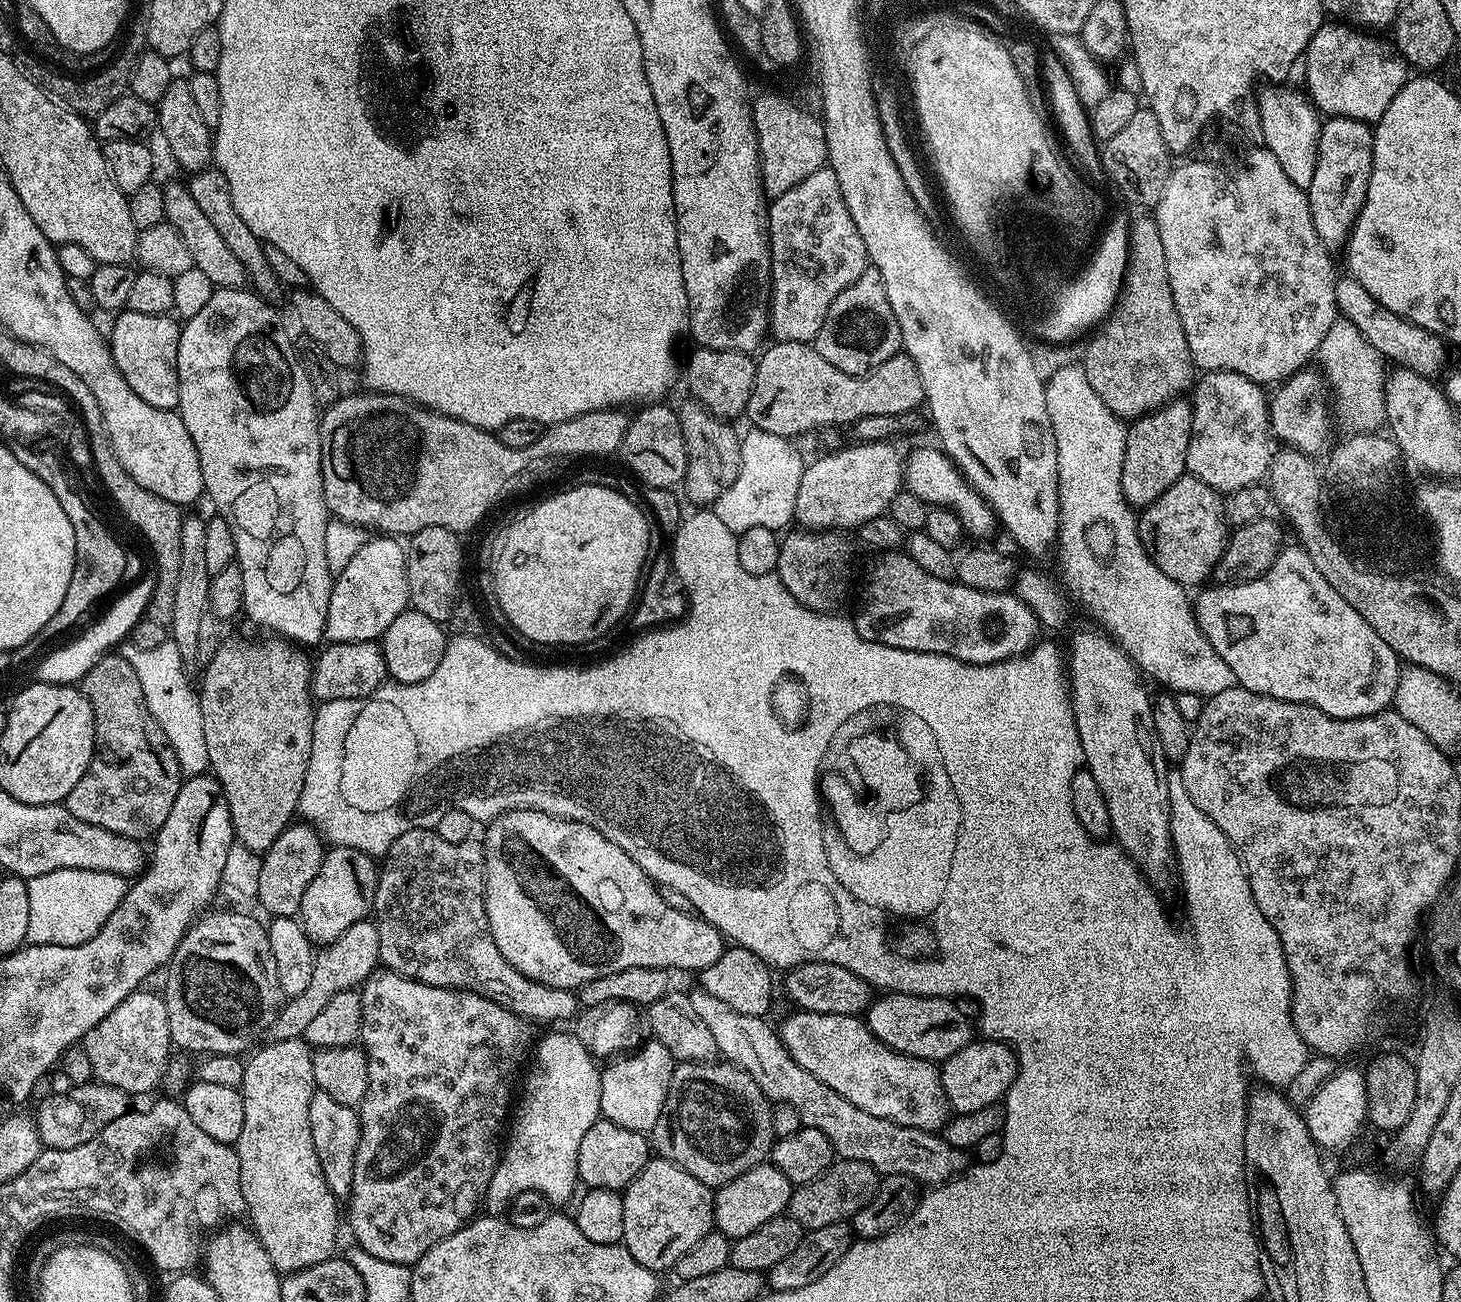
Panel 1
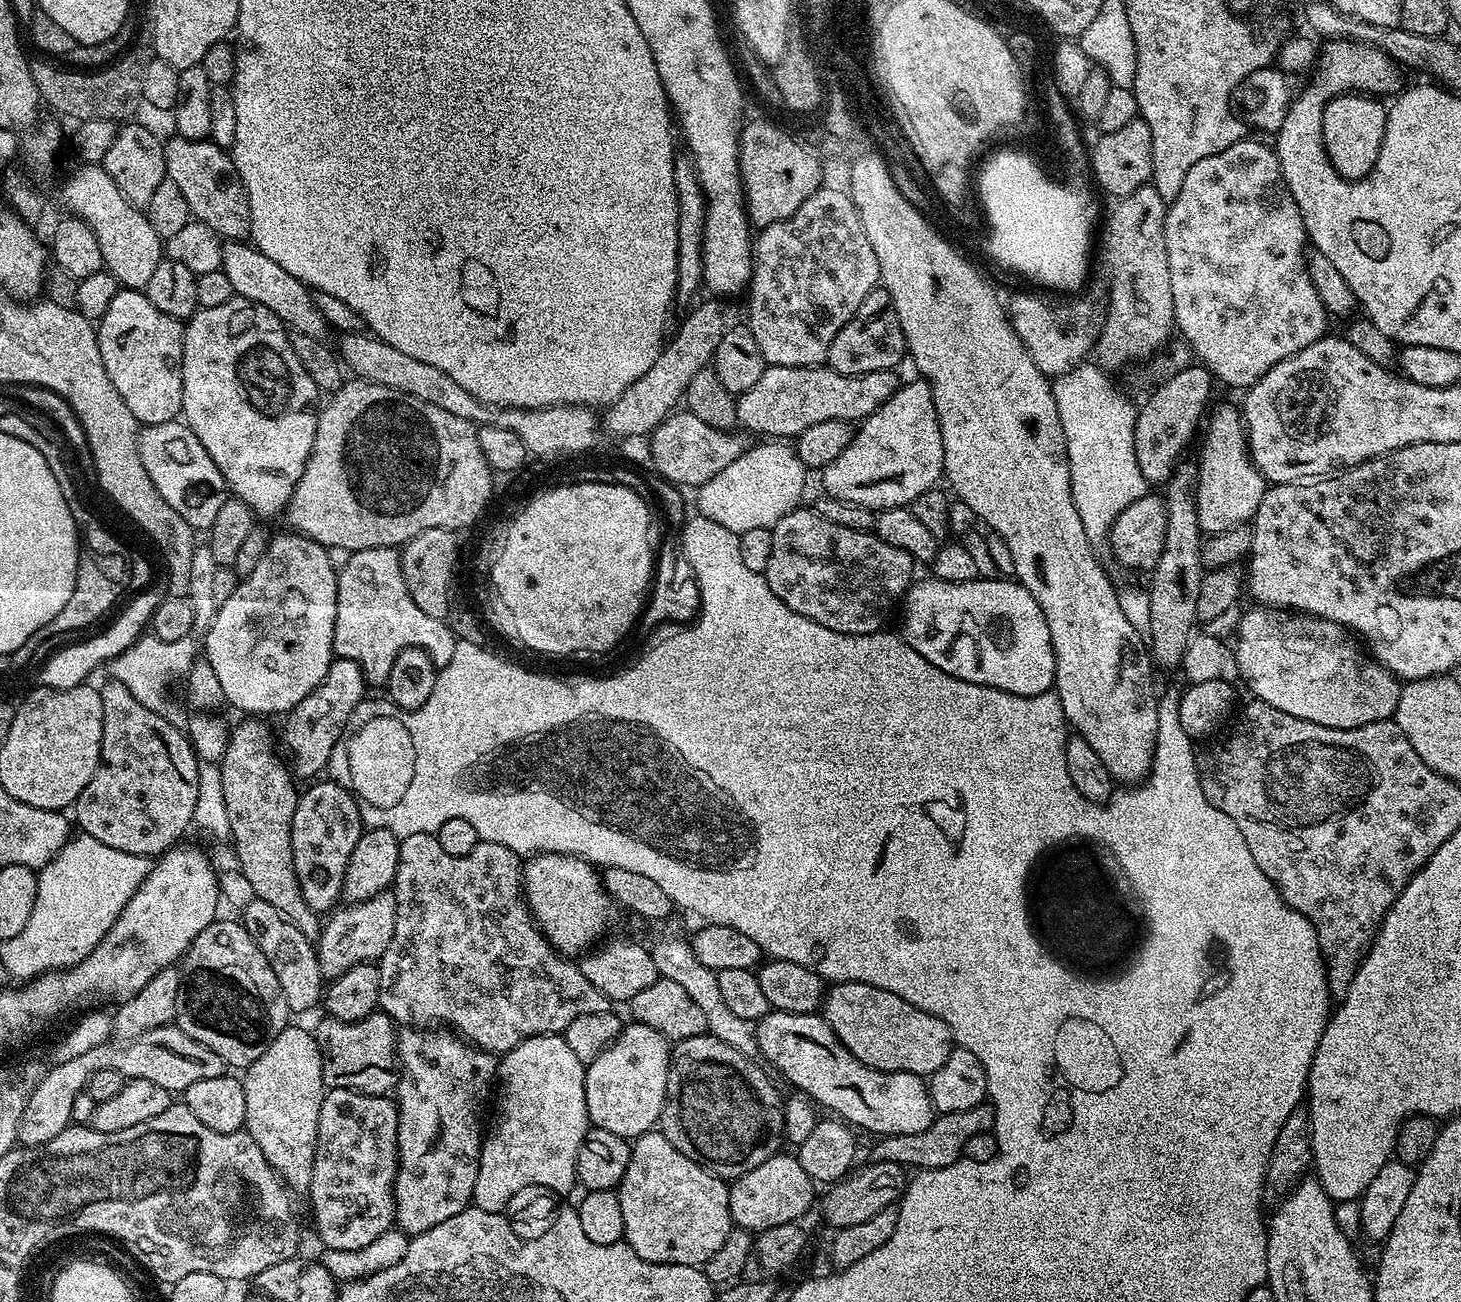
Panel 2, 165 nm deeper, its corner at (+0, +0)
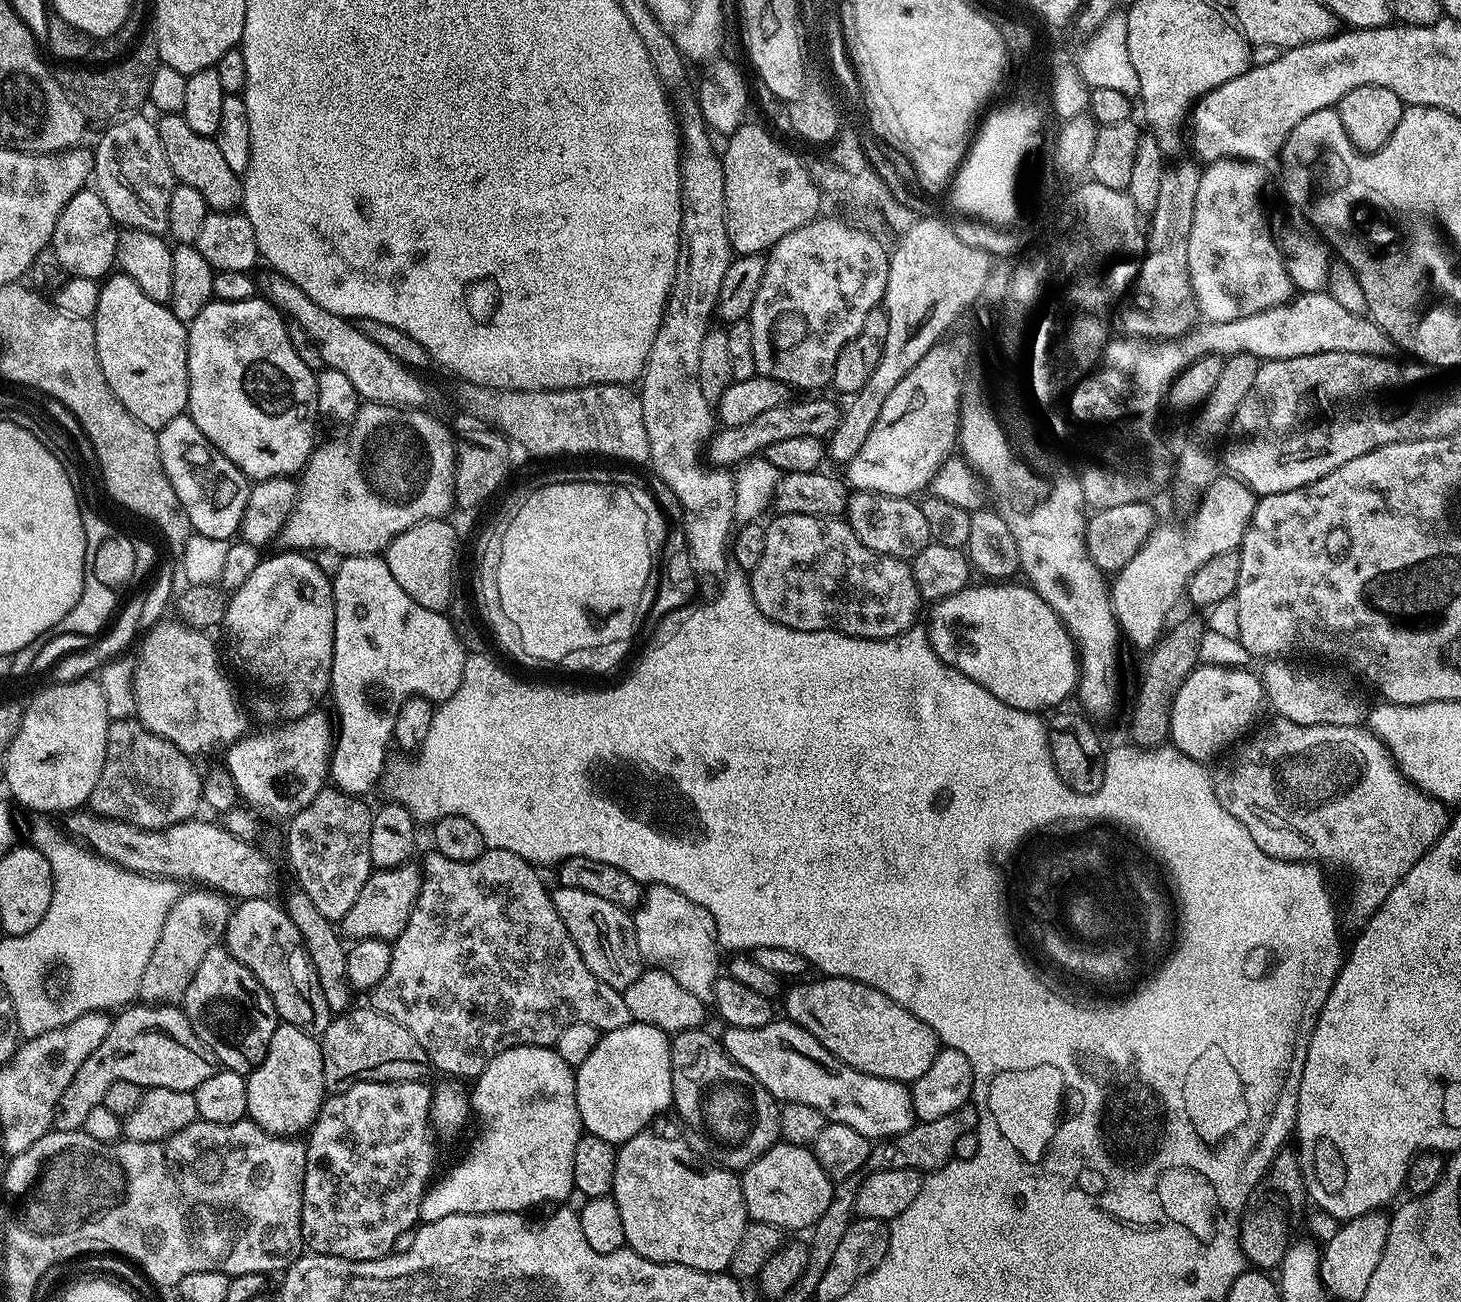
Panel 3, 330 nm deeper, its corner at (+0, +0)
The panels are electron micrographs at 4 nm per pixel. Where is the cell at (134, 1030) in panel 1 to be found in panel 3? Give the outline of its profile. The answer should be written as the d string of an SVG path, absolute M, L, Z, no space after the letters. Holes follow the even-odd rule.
M188 890L185 896L177 895L173 899L170 906L170 914L166 914L166 922L162 922L162 934L158 938L158 946L154 946L154 954L150 954L150 962L146 966L146 971L142 973L142 986L140 987L139 999L149 1006L176 1006L181 1003L186 994L186 990L190 987L190 982L194 982L194 974L198 974L198 966L202 962L202 958L206 958L206 954L210 954L212 948L217 947L223 941L224 931L228 925L230 915L230 900L229 897L215 890Z

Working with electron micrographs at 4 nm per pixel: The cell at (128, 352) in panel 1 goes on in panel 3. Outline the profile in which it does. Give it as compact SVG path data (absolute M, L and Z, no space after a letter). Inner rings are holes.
M112 274L100 284L94 323L98 362L118 402L122 402L122 406L142 422L142 426L150 426L153 430L164 428L166 422L185 415L188 407L188 325L174 318L171 307L154 302L154 298L147 296L142 286L134 282L134 278Z

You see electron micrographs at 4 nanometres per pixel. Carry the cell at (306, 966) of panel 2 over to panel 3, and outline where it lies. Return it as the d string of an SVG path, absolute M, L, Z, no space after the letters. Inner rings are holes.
M271 899L239 901L231 909L223 943L232 957L242 966L246 966L246 970L250 970L254 978L258 978L266 994L270 994L276 1007L277 1017L283 1023L293 1024L306 1034L319 1038L323 1036L334 1013L326 1006L326 998L322 998L322 986L318 986L318 974L314 970L314 962L310 962L310 954L306 950L302 934L298 934L298 926L294 926L294 922L283 907L279 908L272 903Z

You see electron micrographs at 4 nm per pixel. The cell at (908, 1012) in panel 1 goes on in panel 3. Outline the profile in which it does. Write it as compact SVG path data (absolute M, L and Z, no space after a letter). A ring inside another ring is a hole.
M824 976L822 982L824 984L793 983L796 985L788 993L783 993L783 1015L792 1023L802 1026L802 1030L814 1034L814 1038L818 1038L818 1042L822 1042L822 1046L826 1046L830 1054L854 1066L854 1070L901 1082L911 1082L926 1074L928 1064L934 1062L936 1057L938 1041L936 1035L928 1031L917 1016L913 1016L910 1010L897 1008L896 1003L888 999L886 994L873 992L872 988L865 984L850 982L841 976Z

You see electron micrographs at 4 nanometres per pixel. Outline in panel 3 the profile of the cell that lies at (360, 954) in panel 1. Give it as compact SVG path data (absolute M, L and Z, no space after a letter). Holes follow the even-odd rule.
M409 862L399 864L396 868L381 868L373 871L362 886L354 906L351 906L349 913L344 916L342 932L345 937L378 936L382 940L392 942L402 934L402 930L408 924L412 908L416 905L420 888L424 884L421 869L417 865L415 868L414 865L415 863Z

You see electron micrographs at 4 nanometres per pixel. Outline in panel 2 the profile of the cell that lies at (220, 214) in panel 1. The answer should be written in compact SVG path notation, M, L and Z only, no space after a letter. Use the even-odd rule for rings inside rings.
M173 135L164 145L164 171L186 198L192 216L208 224L217 236L228 242L244 242L252 231L248 195L231 155L211 139L191 140Z

